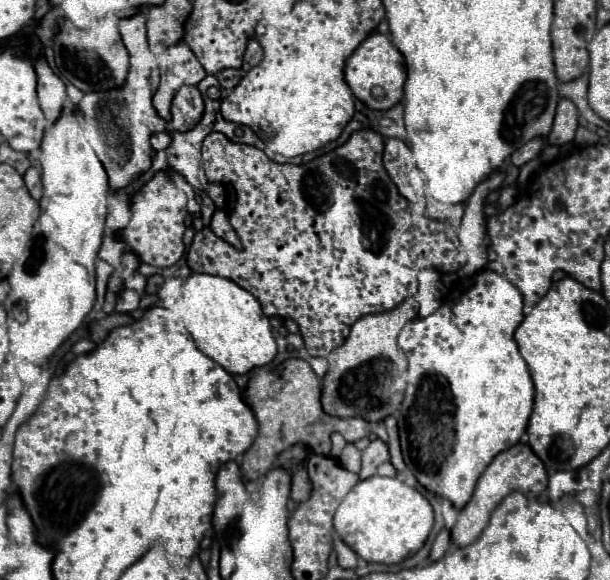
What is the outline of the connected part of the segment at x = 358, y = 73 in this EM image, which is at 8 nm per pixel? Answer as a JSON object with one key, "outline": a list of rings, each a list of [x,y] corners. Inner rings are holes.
{"outline":[[[374,32],[370,34],[348,58],[344,78],[354,92],[358,100],[362,100],[372,110],[390,110],[402,100],[404,94],[404,82],[406,82],[406,68],[404,68],[404,56],[394,48],[388,36]]]}

